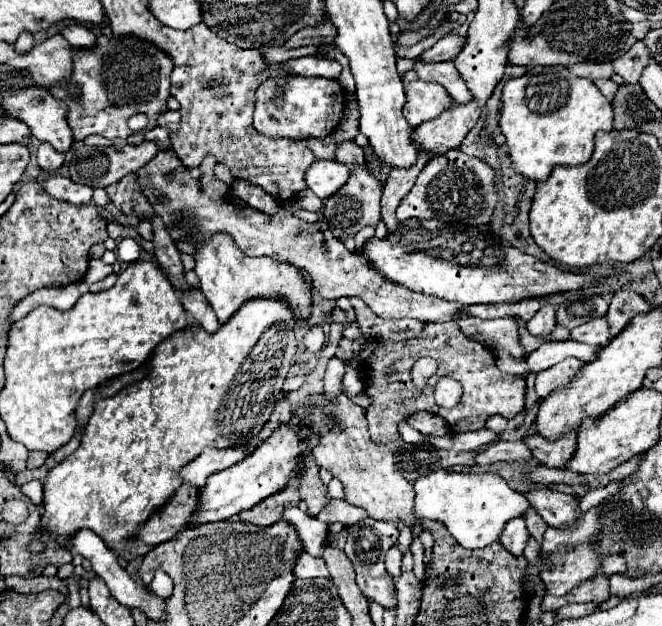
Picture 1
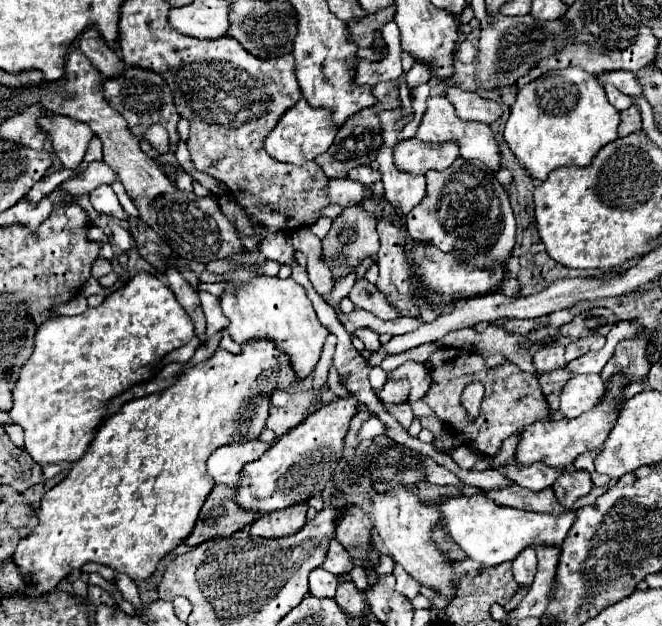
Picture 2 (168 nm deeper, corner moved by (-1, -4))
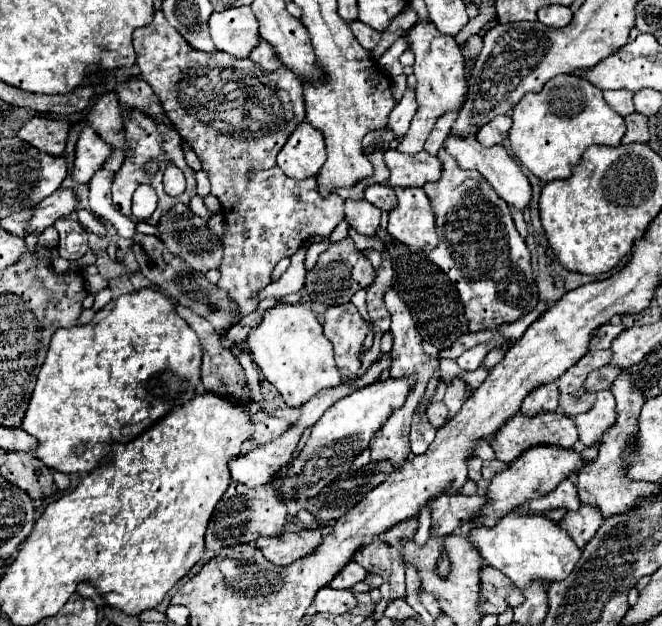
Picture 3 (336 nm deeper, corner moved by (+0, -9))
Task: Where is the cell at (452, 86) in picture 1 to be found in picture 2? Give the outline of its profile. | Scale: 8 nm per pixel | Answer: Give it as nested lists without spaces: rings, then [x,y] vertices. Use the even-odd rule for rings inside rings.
[[[455,84],[447,86],[445,96],[455,106],[461,120],[475,120],[475,122],[491,124],[493,120],[497,120],[503,114],[503,110],[497,102],[485,100],[477,92],[469,92],[469,90],[455,86]]]

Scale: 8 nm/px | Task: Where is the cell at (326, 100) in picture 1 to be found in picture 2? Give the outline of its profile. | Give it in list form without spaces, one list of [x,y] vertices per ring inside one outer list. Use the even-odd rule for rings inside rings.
[[[299,98],[295,106],[291,106],[277,122],[277,126],[267,134],[265,138],[265,150],[281,162],[291,162],[291,164],[305,164],[309,160],[315,160],[315,156],[323,154],[333,138],[335,138],[333,124],[331,124],[331,112],[327,108],[313,108],[305,98]]]

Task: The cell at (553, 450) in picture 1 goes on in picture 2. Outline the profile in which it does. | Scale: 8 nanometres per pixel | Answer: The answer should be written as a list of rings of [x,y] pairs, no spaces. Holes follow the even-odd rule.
[[[563,468],[561,476],[557,478],[557,482],[553,484],[553,492],[557,494],[559,502],[567,508],[567,510],[575,510],[573,502],[579,496],[589,494],[593,488],[591,482],[591,474],[587,470],[573,470],[573,468]]]

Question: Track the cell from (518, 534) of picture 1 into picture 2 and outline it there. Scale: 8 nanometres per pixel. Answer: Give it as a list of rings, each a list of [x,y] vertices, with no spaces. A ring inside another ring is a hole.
[[[525,548],[519,552],[519,556],[513,560],[513,576],[519,582],[519,586],[529,586],[535,578],[537,568],[537,556],[533,548]]]

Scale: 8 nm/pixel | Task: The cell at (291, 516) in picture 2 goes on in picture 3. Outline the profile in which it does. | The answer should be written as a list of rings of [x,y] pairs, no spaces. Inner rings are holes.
[[[286,525],[284,529],[284,535],[260,537],[256,541],[256,547],[264,553],[264,557],[278,567],[292,565],[294,561],[310,555],[322,543],[320,531],[300,531],[292,525]]]

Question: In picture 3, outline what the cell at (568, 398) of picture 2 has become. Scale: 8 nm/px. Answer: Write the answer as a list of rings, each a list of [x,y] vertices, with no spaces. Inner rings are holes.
[[[598,391],[596,393],[596,405],[580,415],[572,417],[578,427],[580,441],[584,447],[592,447],[602,441],[602,435],[616,423],[616,399],[612,397],[610,391]]]

